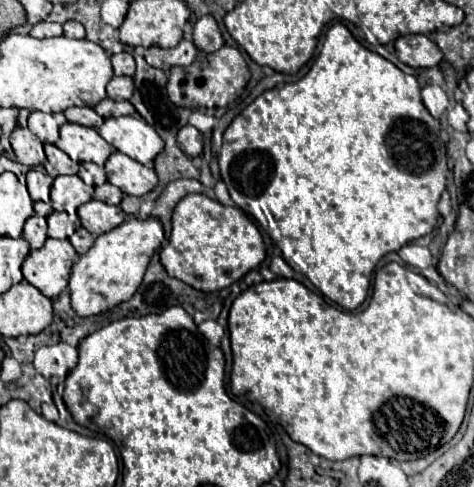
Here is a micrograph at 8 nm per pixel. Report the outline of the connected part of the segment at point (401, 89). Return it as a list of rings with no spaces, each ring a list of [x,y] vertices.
[[[341,22],[333,24],[327,34],[325,42],[309,68],[309,72],[291,84],[285,84],[283,88],[273,88],[257,96],[225,130],[223,134],[223,148],[219,154],[219,168],[221,178],[229,188],[229,194],[233,202],[247,214],[251,214],[259,226],[265,230],[275,242],[285,262],[295,270],[305,274],[315,288],[319,288],[327,298],[331,298],[335,304],[339,304],[345,310],[355,310],[363,304],[367,298],[367,290],[371,284],[371,272],[375,264],[381,260],[381,256],[389,252],[397,252],[401,246],[405,246],[411,240],[417,240],[425,234],[429,234],[437,224],[437,202],[445,190],[445,176],[447,176],[447,152],[443,144],[441,152],[441,136],[439,136],[441,124],[437,118],[429,114],[429,110],[423,106],[421,100],[421,88],[419,82],[411,76],[401,72],[393,62],[385,60],[377,52],[367,50],[361,46],[349,28]]]

